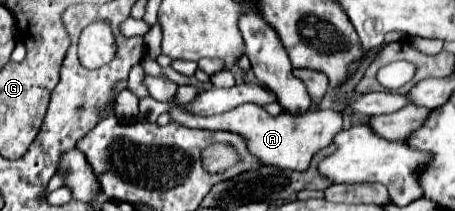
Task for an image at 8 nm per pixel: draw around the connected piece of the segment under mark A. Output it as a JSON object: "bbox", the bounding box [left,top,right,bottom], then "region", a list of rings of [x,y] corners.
{"bbox":[171,105,343,169],"region":[[[179,105],[171,107],[173,121],[185,125],[185,127],[197,127],[197,129],[211,129],[211,131],[231,131],[237,133],[247,141],[247,151],[261,163],[261,165],[273,165],[279,169],[307,169],[309,161],[317,151],[327,147],[333,141],[333,135],[343,129],[341,113],[331,109],[307,111],[305,115],[289,115],[287,111],[281,111],[279,115],[271,117],[263,107],[259,105],[239,105],[223,115],[213,117],[199,117],[193,113],[183,111]]]}

